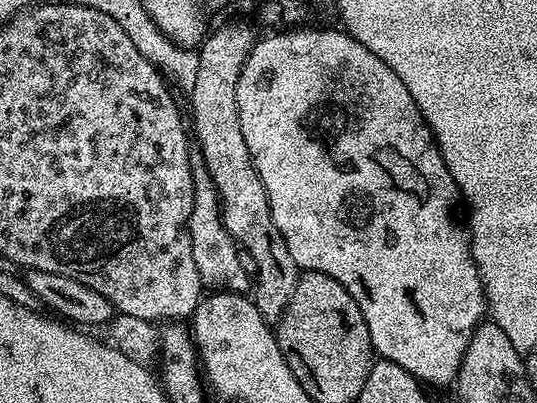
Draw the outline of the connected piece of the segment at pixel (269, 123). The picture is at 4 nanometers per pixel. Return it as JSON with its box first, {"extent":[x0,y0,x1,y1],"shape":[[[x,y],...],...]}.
{"extent":[237,27,488,379],"shape":[[[291,27],[283,31],[287,33],[275,33],[264,41],[263,38],[256,40],[237,83],[237,111],[241,119],[241,135],[261,175],[261,183],[265,183],[273,223],[277,223],[277,231],[281,231],[285,247],[289,247],[289,255],[293,255],[293,263],[297,263],[300,270],[329,275],[329,279],[337,279],[337,283],[341,283],[341,287],[345,287],[345,291],[353,295],[369,327],[372,350],[382,360],[397,363],[397,367],[405,367],[405,371],[420,379],[454,379],[459,375],[461,359],[469,347],[469,339],[473,339],[473,331],[488,312],[487,296],[483,294],[483,284],[471,254],[471,238],[464,222],[462,225],[455,218],[455,208],[458,205],[460,208],[461,205],[457,183],[453,175],[449,175],[449,167],[445,167],[445,159],[437,147],[435,136],[425,123],[413,95],[409,95],[409,87],[401,83],[399,76],[389,67],[385,67],[385,63],[381,63],[381,59],[377,59],[377,55],[373,55],[369,47],[353,39],[351,34],[342,28],[303,28]]]}

